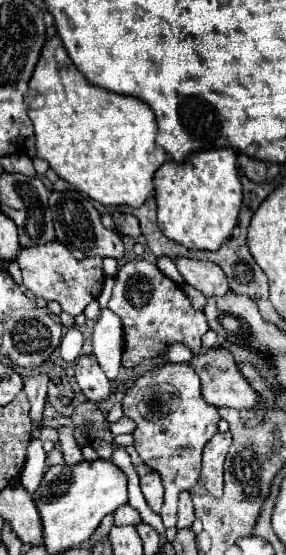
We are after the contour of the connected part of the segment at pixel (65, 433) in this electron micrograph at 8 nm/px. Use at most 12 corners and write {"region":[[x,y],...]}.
{"region":[[56,428],[60,450],[68,464],[80,462],[82,452],[74,440],[72,428]]}

